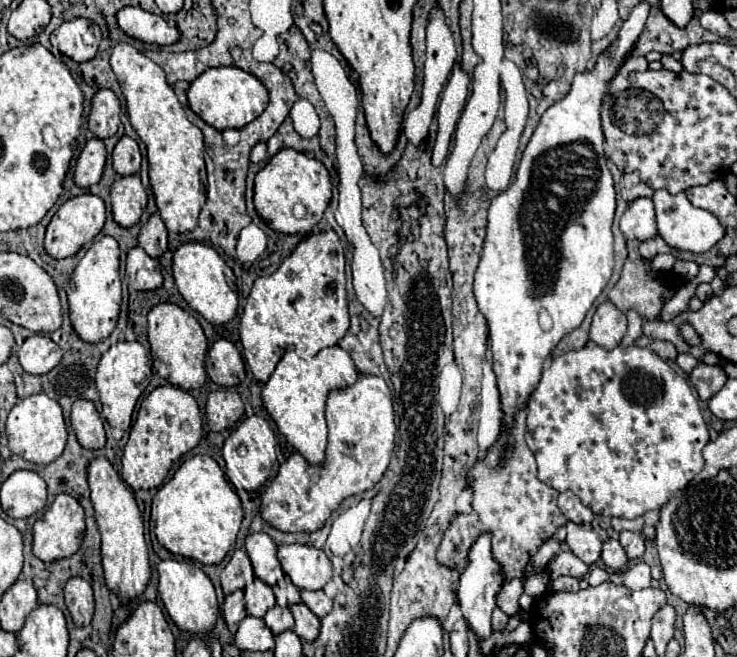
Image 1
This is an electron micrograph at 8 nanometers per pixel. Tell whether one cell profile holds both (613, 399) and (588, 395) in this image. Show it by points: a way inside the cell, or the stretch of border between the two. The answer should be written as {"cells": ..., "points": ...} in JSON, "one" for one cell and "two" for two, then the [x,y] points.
{"cells":"one","points":[[599,409]]}

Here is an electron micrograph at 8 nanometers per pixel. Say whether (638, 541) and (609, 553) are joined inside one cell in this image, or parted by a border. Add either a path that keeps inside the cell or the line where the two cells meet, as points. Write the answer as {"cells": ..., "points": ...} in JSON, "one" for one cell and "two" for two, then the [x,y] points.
{"cells":"two","points":[[616,536],[618,540],[621,542],[623,549],[625,550],[627,559],[631,563]]}

